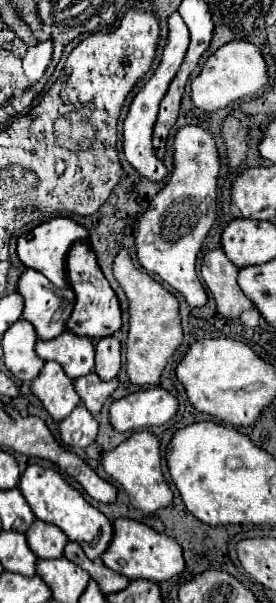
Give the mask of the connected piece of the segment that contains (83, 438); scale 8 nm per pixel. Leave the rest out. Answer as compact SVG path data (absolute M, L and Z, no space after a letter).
M78 405L64 421L60 421L60 439L68 447L88 447L98 433L98 421L84 407Z

